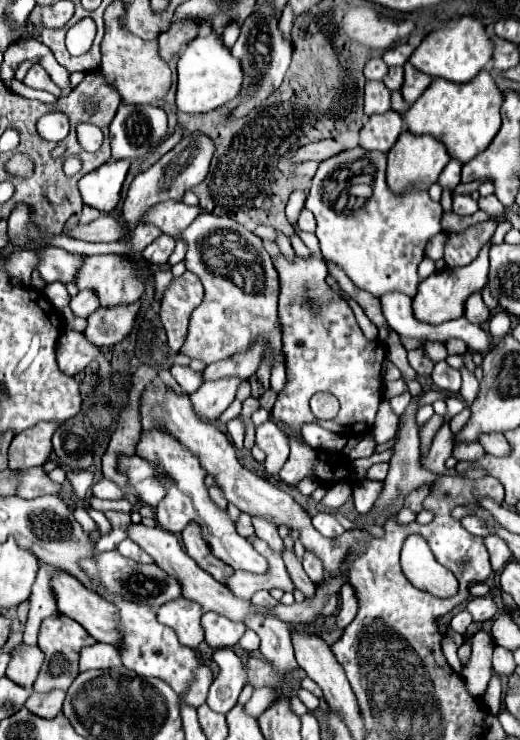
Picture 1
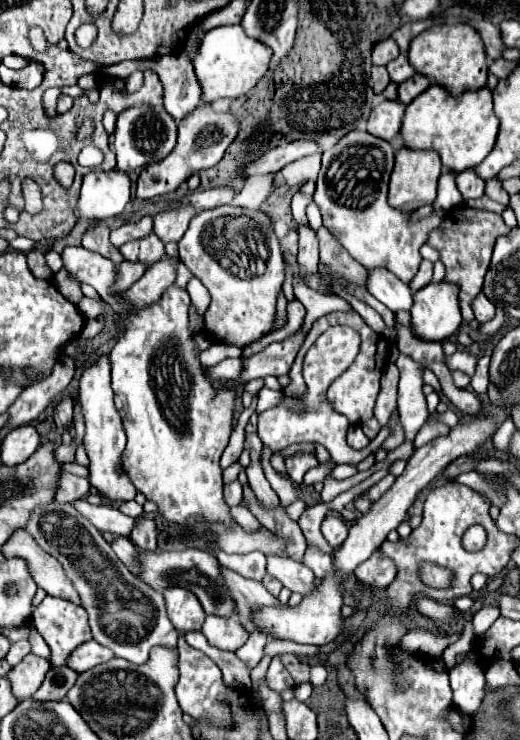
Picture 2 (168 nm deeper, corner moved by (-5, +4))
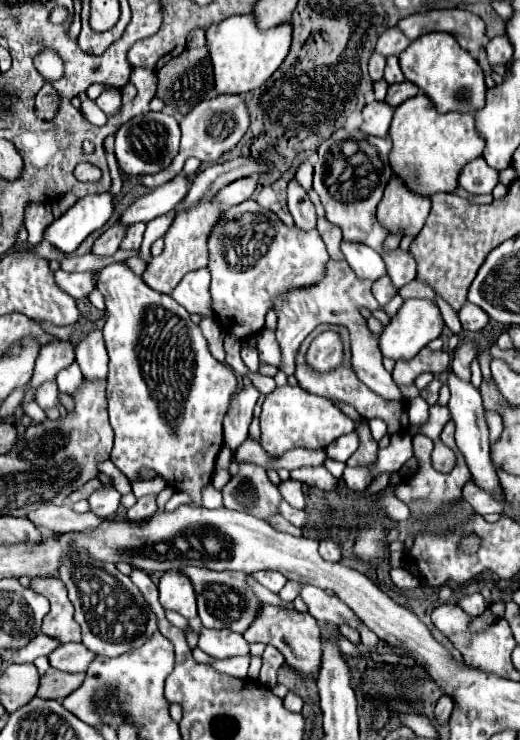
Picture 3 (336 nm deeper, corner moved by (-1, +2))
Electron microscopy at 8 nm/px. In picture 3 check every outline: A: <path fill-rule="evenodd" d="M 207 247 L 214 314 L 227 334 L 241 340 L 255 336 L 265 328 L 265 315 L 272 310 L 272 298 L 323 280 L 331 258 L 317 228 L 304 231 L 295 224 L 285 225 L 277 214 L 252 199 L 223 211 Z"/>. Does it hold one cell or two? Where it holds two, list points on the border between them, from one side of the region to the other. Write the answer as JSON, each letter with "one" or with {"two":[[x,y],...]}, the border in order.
{"A":"one"}

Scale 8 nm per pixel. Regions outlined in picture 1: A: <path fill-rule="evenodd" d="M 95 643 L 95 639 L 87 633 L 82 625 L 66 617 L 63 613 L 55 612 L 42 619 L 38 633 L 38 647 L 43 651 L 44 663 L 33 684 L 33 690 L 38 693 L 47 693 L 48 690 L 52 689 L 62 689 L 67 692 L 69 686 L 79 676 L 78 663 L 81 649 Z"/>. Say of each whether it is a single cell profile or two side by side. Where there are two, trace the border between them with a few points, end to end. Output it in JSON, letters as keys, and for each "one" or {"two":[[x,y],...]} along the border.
{"A":"one"}

